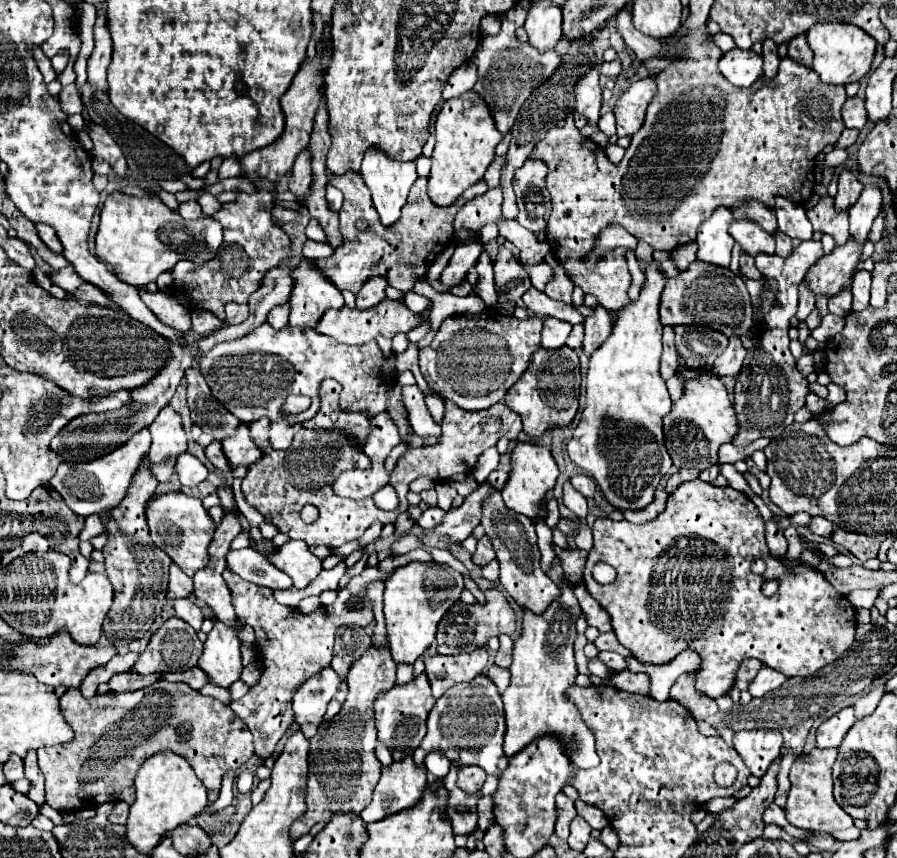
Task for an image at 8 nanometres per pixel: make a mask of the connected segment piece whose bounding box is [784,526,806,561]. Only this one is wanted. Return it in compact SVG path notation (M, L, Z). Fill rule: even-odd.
M793 526L788 528L788 533L784 533L784 536L790 548L790 555L785 555L785 557L791 561L798 559L806 544L800 541L796 528Z

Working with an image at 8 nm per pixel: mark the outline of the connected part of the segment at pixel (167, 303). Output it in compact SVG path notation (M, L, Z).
M140 287L140 297L144 299L144 303L148 305L148 309L162 321L168 323L170 327L176 327L184 333L190 331L190 311L186 307L182 307L172 293L150 293L146 287Z

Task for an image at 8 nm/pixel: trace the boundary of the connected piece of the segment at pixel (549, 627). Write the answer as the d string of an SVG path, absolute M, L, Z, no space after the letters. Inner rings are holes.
M564 581L560 585L562 595L548 607L548 611L540 617L524 611L522 635L514 641L514 663L510 667L510 687L502 693L504 713L506 713L506 737L504 737L504 753L506 757L514 757L520 749L530 745L534 739L542 735L556 737L570 763L576 769L596 767L600 763L594 749L594 733L584 723L578 707L566 697L566 689L574 685L578 675L574 663L572 643L576 639L576 617L580 613L580 605L574 597L574 585Z

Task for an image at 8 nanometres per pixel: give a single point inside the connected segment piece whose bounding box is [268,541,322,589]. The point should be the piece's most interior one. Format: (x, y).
(294, 559)

